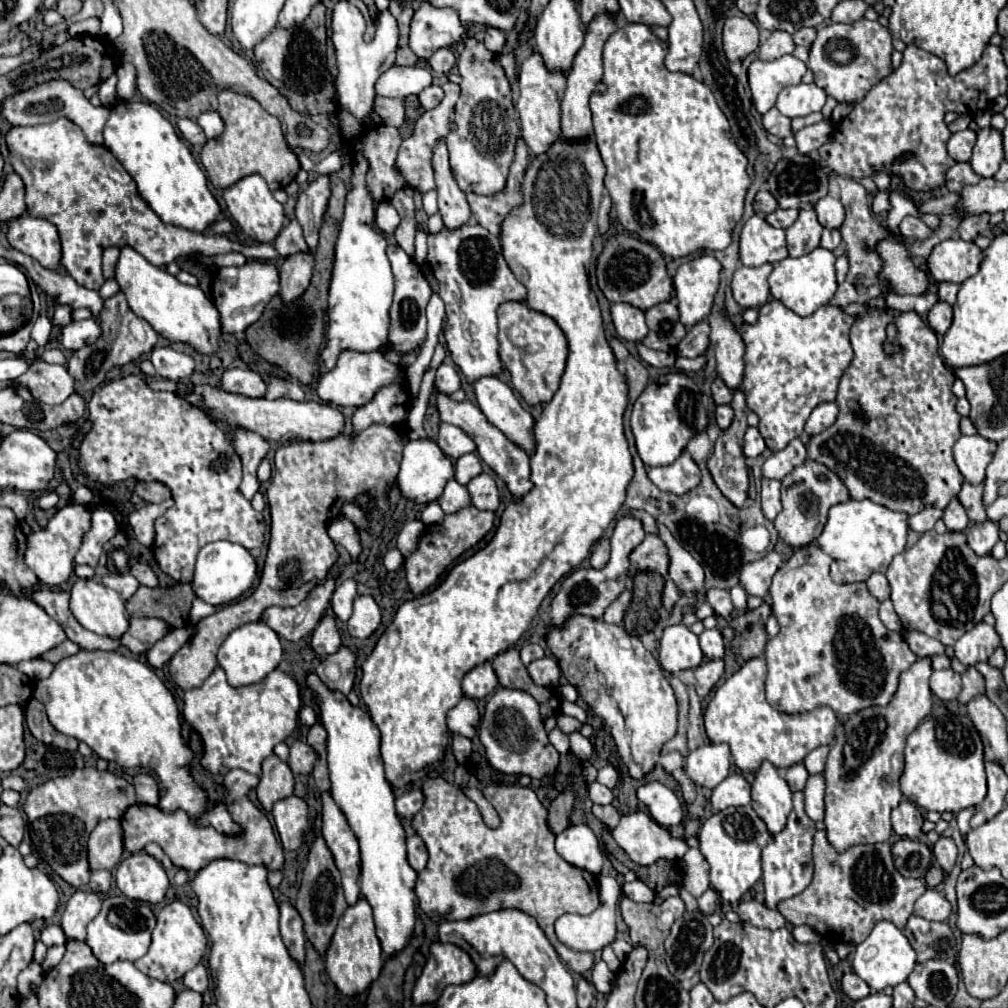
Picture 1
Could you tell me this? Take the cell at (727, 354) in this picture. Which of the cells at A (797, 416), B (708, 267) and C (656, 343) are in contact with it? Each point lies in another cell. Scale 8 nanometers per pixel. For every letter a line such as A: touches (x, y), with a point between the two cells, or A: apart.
A: touches (743, 355)
B: touches (711, 310)
C: apart

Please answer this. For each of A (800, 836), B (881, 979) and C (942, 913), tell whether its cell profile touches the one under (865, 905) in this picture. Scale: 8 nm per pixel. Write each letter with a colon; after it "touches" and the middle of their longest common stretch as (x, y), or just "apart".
A: touches (811, 876)
B: touches (878, 922)
C: touches (918, 898)

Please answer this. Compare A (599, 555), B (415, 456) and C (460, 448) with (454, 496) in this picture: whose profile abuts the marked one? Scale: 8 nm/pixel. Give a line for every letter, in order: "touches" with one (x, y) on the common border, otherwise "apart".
A: apart
B: touches (444, 487)
C: apart

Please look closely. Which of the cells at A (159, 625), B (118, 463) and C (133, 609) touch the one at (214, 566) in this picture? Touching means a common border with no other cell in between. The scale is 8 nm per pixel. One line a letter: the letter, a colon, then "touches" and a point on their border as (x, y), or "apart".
A: apart
B: touches (211, 542)
C: touches (192, 591)

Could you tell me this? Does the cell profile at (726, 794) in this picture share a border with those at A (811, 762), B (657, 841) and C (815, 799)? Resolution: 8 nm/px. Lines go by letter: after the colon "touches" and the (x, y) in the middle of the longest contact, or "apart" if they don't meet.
A: apart
B: apart
C: apart

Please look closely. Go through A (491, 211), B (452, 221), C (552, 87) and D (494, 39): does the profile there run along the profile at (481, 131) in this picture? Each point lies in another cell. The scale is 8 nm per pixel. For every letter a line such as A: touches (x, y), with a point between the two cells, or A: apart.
A: touches (506, 177)
B: touches (451, 170)
C: touches (517, 116)
D: touches (486, 47)

